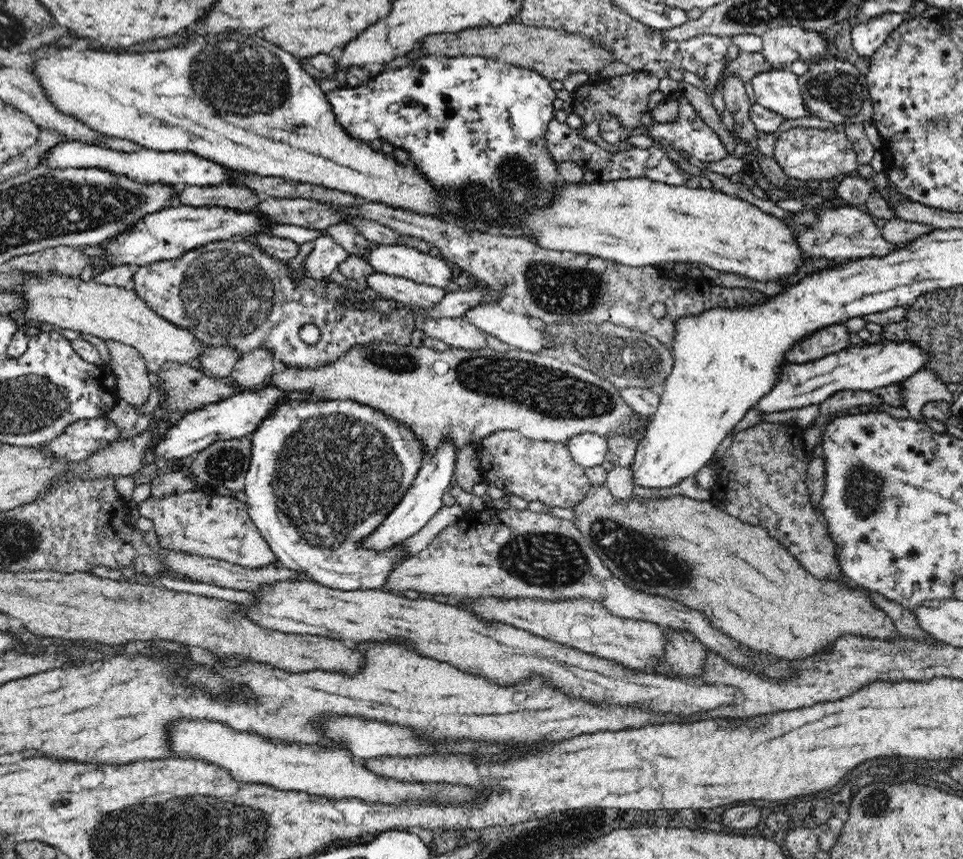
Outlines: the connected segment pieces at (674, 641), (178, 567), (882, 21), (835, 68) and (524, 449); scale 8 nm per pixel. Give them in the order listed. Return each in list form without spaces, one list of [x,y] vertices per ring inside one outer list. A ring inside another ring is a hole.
[[[666,628],[667,643],[663,663],[673,674],[694,678],[700,676],[707,661],[706,647],[688,631]]]
[[[159,549],[160,558],[163,560],[163,564],[167,568],[171,568],[184,576],[187,576],[189,580],[195,580],[195,582],[208,582],[208,584],[214,584],[214,586],[222,586],[222,588],[234,588],[234,590],[247,590],[254,591],[260,590],[264,585],[270,585],[273,587],[280,581],[312,581],[309,576],[306,576],[303,572],[296,572],[291,568],[284,566],[280,561],[276,560],[272,564],[266,564],[262,568],[244,568],[235,564],[230,564],[224,561],[216,560],[210,557],[200,557],[198,555],[188,555],[182,552],[168,551]]]
[[[914,11],[889,12],[866,24],[854,25],[850,38],[852,47],[862,59],[868,59],[886,42],[888,35],[902,22],[914,19]]]
[[[839,57],[810,62],[810,70],[799,76],[799,91],[812,116],[834,125],[862,124],[871,120],[872,99],[866,77],[852,64]]]
[[[499,430],[481,440],[478,455],[483,480],[489,482],[493,488],[498,487],[528,503],[540,501],[550,508],[574,508],[586,500],[587,492],[594,485],[584,473],[585,468],[572,458],[567,444],[563,442],[537,441],[526,438],[515,430]]]

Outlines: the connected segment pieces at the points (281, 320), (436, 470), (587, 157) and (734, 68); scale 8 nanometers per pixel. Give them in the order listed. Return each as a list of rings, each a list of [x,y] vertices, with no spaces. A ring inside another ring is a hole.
[[[229,239],[216,243],[205,244],[204,247],[191,249],[181,258],[164,260],[134,268],[132,280],[135,283],[134,291],[140,299],[156,314],[166,320],[187,328],[198,340],[212,347],[231,345],[242,352],[250,352],[252,348],[265,346],[276,357],[277,365],[298,368],[317,368],[324,364],[336,361],[356,344],[370,344],[372,342],[389,342],[390,344],[410,344],[410,334],[414,332],[414,322],[418,316],[408,309],[398,309],[393,313],[378,313],[364,307],[352,307],[339,302],[339,299],[348,301],[366,301],[380,298],[370,288],[364,292],[353,292],[349,284],[328,284],[324,280],[316,280],[310,276],[302,279],[302,284],[295,284],[292,279],[292,270],[288,261],[271,258],[269,254],[259,250],[255,244]],[[306,324],[314,324],[320,330],[320,336],[315,344],[308,344],[299,335],[300,329]]]
[[[444,441],[437,448],[437,451],[420,466],[414,482],[408,486],[408,490],[399,504],[390,510],[390,514],[376,526],[376,530],[372,530],[368,536],[364,536],[360,542],[356,543],[362,549],[381,551],[400,545],[406,538],[420,532],[428,524],[428,520],[444,506],[442,496],[444,496],[444,490],[451,484],[452,476],[455,474],[454,464],[456,464],[456,449],[452,447],[450,441]]]
[[[556,119],[551,120],[547,132],[547,149],[552,153],[556,162],[561,163],[564,161],[572,161],[580,165],[584,173],[587,170],[590,170],[590,172],[596,174],[597,180],[602,182],[610,182],[620,179],[645,178],[660,181],[672,186],[688,186],[688,182],[696,176],[693,173],[682,169],[680,164],[678,164],[678,156],[674,156],[671,152],[669,153],[669,149],[665,145],[662,145],[660,141],[654,140],[652,146],[648,148],[628,146],[623,152],[610,153],[609,151],[604,151],[603,148],[600,148],[600,146],[593,140],[583,138],[581,135],[582,129],[583,127],[572,128],[568,123],[561,123]]]
[[[760,50],[742,51],[735,60],[728,62],[720,71],[716,89],[723,92],[723,84],[728,77],[738,77],[742,83],[746,84],[751,82],[758,73],[768,71],[770,71],[770,65],[766,63]]]

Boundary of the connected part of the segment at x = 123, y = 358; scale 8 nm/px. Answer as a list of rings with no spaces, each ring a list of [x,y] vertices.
[[[105,340],[111,354],[107,364],[116,377],[116,394],[133,408],[142,406],[151,390],[151,374],[140,351],[116,340]]]

